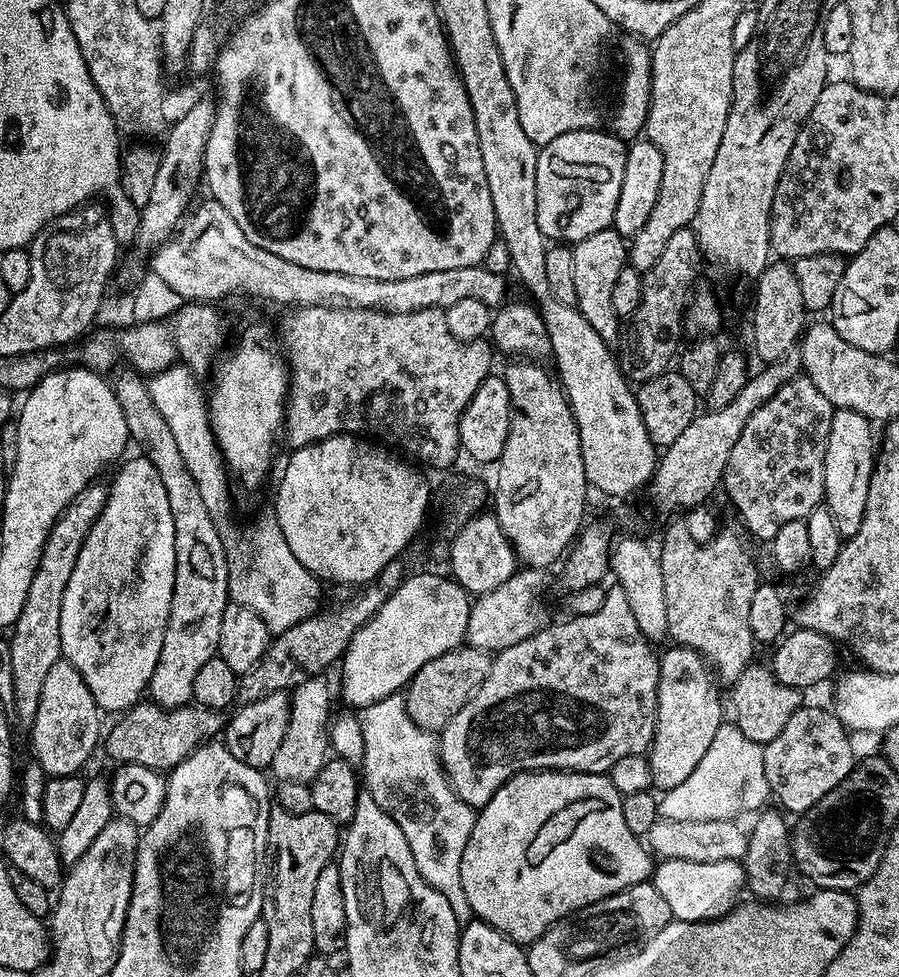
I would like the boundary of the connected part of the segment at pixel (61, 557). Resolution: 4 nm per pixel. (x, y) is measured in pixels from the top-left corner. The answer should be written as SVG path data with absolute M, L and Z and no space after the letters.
M100 482L87 484L54 522L44 543L38 570L34 570L34 582L30 582L30 590L26 593L26 606L22 606L22 614L18 614L18 622L11 629L10 663L14 670L14 706L11 711L15 723L17 720L24 730L31 729L38 714L38 702L42 702L42 686L46 674L50 674L50 666L62 659L62 594L66 594L66 582L70 582L70 574L74 574L78 550L82 550L86 534L90 534L94 522L102 514L107 497L105 485Z

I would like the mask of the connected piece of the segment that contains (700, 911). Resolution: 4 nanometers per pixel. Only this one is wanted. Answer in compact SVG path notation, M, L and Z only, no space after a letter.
M660 860L655 865L650 882L656 887L658 894L662 894L662 899L666 902L666 906L670 906L675 919L695 924L699 920L718 920L732 911L741 899L740 891L743 893L746 888L744 866L738 860L726 862Z

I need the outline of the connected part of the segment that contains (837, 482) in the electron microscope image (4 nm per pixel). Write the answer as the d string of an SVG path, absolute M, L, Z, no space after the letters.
M845 408L835 409L830 422L830 438L826 442L826 478L824 479L823 507L830 510L838 534L847 538L858 534L866 514L868 487L872 469L876 467L878 440L872 437L873 421L862 414Z

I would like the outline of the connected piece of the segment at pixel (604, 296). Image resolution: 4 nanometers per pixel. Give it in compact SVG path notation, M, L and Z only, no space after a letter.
M603 228L598 234L590 234L590 238L575 241L572 248L574 258L574 294L576 309L594 326L598 338L605 340L610 346L620 339L622 317L614 310L614 282L618 274L628 264L628 244L625 237L619 236L615 228Z

